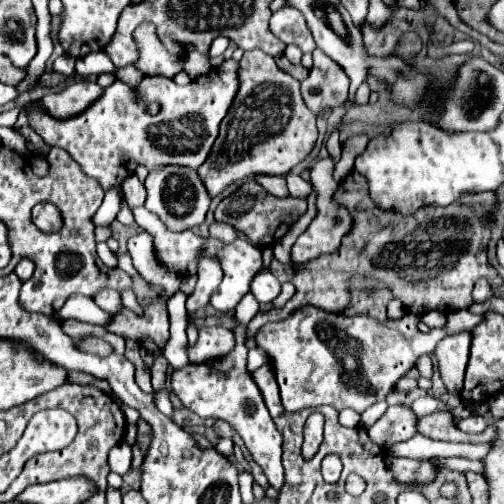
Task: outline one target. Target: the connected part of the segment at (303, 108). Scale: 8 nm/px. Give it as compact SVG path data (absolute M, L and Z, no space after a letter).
M249 50L243 54L243 58L239 62L239 92L237 92L227 116L223 118L219 136L211 148L207 162L199 168L199 174L205 180L207 192L211 196L217 196L225 186L233 184L239 178L247 178L247 176L255 176L255 174L285 176L287 172L291 172L299 162L303 162L309 156L309 152L317 144L319 130L315 126L317 116L309 112L299 86L301 86L299 80L295 80L293 76L283 72L275 64L275 60L271 56L267 56L263 50Z

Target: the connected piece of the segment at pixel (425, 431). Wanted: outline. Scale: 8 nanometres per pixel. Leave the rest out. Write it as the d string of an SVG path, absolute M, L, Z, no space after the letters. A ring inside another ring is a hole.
M437 410L427 416L417 418L417 432L431 440L451 440L451 442L489 442L497 433L494 425L489 425L483 434L467 434L453 426L453 416L447 410Z

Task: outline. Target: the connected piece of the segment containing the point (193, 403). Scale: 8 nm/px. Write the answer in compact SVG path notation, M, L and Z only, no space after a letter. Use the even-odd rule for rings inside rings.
M245 326L235 330L235 348L229 356L215 358L213 364L187 364L181 370L175 370L171 384L175 394L181 398L185 408L199 414L201 418L217 418L231 424L231 428L243 438L253 460L265 472L273 488L283 486L283 466L281 466L281 434L275 428L273 418L263 402L263 396L257 384L251 380L247 370L247 346L245 346Z

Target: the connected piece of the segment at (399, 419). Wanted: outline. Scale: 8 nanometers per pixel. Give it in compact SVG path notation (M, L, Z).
M389 406L367 432L375 444L389 448L395 442L409 440L415 434L415 414L407 406Z

